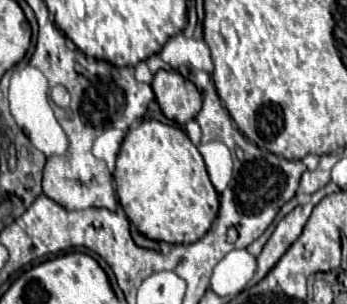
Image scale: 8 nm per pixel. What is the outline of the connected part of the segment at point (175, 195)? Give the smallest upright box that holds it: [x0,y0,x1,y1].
[113,119,219,243]

